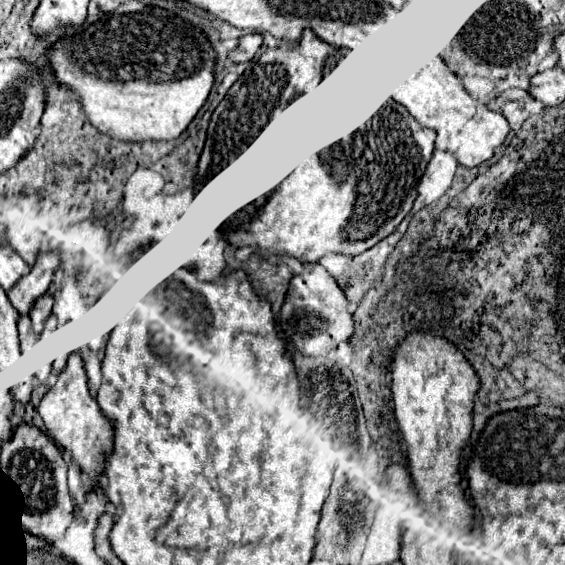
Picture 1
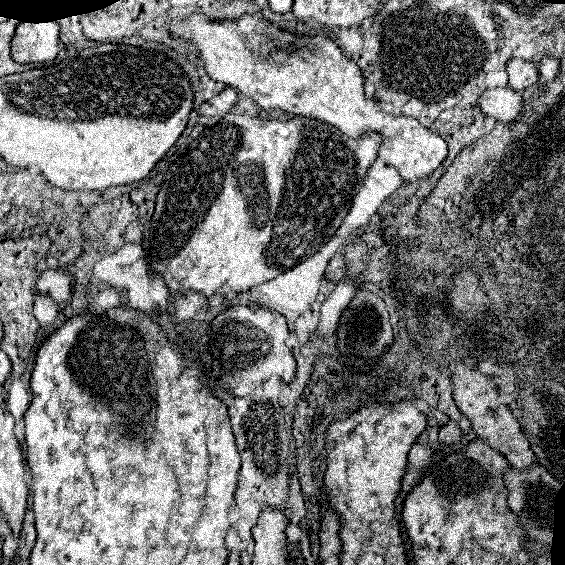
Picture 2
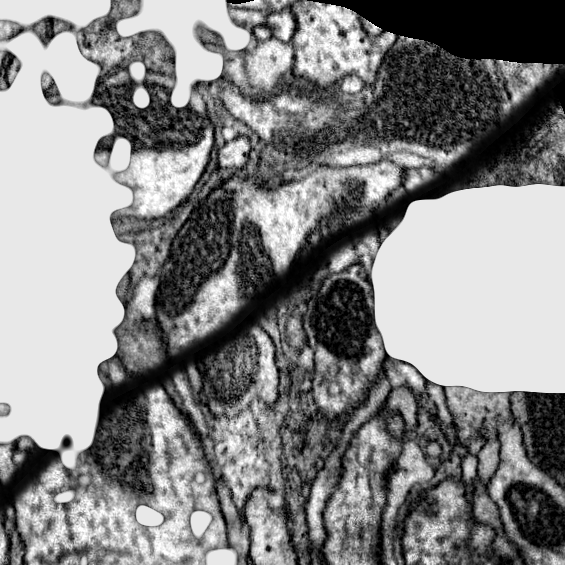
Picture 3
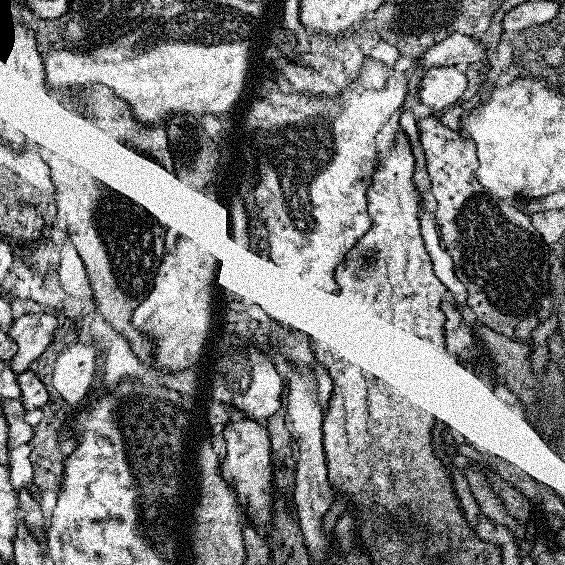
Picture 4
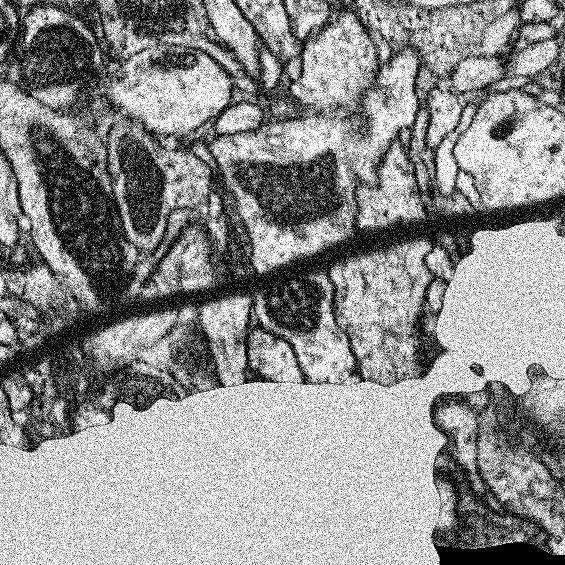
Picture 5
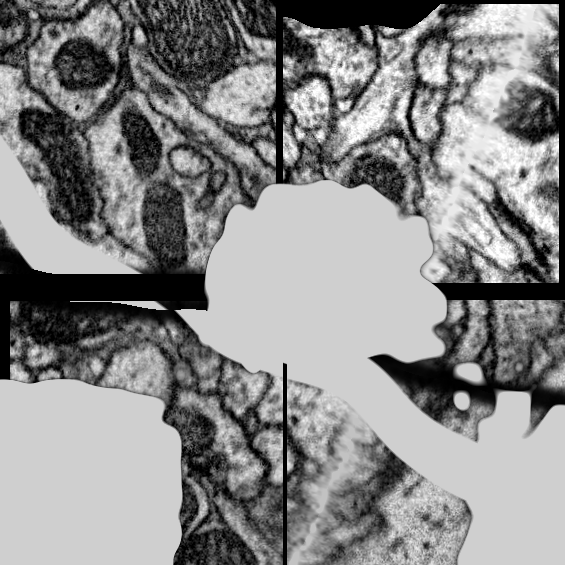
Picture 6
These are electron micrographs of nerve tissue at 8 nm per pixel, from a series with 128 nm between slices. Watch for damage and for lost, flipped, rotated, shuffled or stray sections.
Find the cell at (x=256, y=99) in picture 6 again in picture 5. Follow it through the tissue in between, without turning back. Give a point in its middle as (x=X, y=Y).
(x=174, y=90)

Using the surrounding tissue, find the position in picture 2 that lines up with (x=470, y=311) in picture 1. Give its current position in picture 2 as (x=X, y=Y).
(x=407, y=344)

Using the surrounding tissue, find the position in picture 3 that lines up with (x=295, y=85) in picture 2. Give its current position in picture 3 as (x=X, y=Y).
(x=298, y=124)

